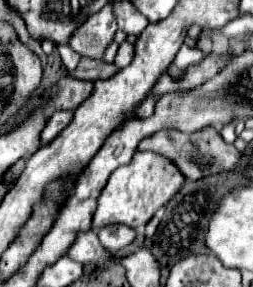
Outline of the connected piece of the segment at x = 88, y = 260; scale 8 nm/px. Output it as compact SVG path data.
M93 230L79 234L79 238L75 240L75 244L67 252L67 256L73 258L75 262L81 262L81 264L95 264L95 262L101 262L101 260L105 262L105 260L113 258L111 252L103 250L103 246Z

